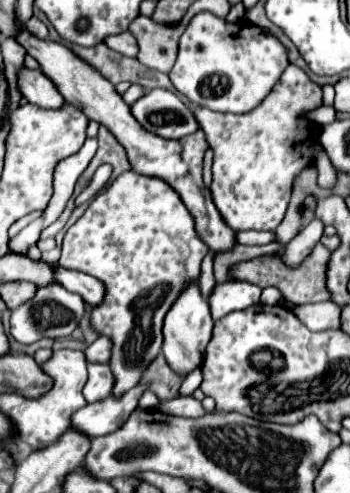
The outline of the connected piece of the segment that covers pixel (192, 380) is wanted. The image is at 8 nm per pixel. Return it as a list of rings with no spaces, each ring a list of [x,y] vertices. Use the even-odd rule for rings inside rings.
[[[200,369],[192,371],[192,373],[184,379],[184,383],[182,383],[182,387],[180,387],[180,395],[192,395],[192,391],[200,385],[200,381],[202,381],[202,371],[200,371]]]

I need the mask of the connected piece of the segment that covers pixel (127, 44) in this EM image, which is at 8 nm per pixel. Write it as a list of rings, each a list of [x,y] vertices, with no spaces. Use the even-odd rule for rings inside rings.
[[[124,31],[122,35],[112,35],[112,37],[106,37],[104,39],[104,45],[108,45],[110,49],[122,53],[122,55],[128,55],[128,57],[134,57],[136,55],[136,39],[132,37],[132,33]]]

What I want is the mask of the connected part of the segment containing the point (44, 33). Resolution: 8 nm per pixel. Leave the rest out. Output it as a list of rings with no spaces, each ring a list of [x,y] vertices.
[[[38,17],[28,19],[26,25],[28,25],[28,31],[30,33],[36,33],[36,37],[48,37],[48,29],[46,29],[46,25]]]

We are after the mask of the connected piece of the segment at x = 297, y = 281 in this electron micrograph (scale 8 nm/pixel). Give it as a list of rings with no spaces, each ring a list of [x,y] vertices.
[[[318,243],[318,247],[312,249],[312,253],[296,267],[286,267],[282,261],[282,253],[272,253],[272,255],[262,255],[250,261],[242,261],[232,265],[230,275],[232,279],[240,279],[240,281],[248,281],[258,285],[260,289],[264,287],[276,287],[280,289],[282,297],[290,303],[302,305],[302,303],[316,303],[316,301],[328,301],[328,289],[326,289],[326,265],[328,265],[328,257],[330,251],[326,251],[326,247],[322,243]]]

